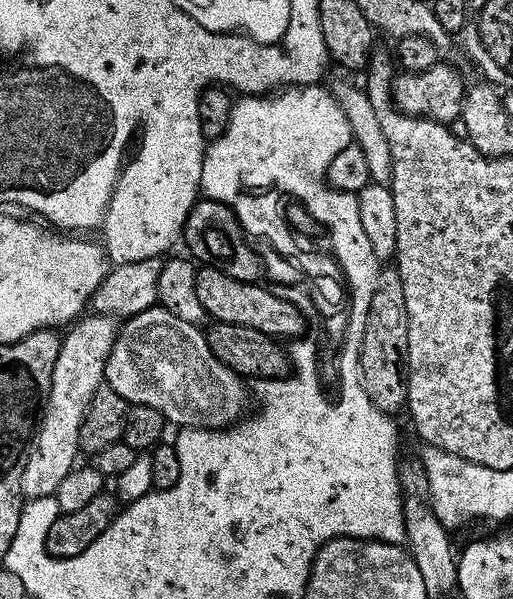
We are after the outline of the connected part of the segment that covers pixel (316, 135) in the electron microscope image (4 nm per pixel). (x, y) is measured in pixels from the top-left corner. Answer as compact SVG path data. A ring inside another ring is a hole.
M303 86L237 98L223 133L205 146L200 170L201 196L217 200L233 178L239 178L247 190L275 190L305 205L312 204L314 189L324 195L326 171L346 139L326 123L317 111L319 107L320 95L316 89ZM254 132L258 138L252 135ZM253 160L259 163L252 164Z

